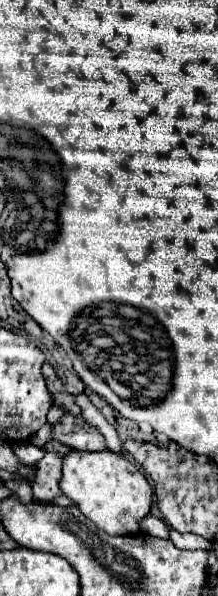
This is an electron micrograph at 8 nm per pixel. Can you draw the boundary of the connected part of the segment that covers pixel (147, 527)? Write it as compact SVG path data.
M151 513L145 515L145 519L141 519L141 521L143 521L143 523L141 523L141 531L143 531L143 533L155 535L155 537L163 537L163 539L169 537L169 527L167 527L161 519L153 517Z

